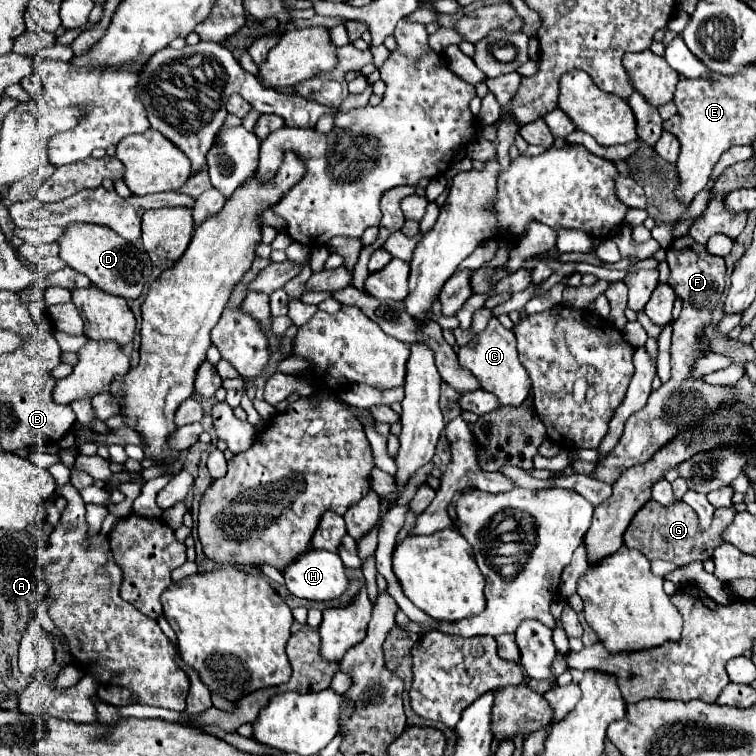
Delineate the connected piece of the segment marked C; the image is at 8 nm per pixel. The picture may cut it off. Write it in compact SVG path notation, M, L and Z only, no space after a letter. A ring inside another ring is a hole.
M491 319L489 325L477 335L475 343L465 345L457 353L459 363L469 369L481 383L481 389L495 393L501 405L521 405L531 391L531 379L517 357L517 341L513 331L505 329L497 319Z

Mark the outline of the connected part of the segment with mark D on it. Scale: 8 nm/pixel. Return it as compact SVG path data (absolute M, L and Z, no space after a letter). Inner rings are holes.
M71 225L65 229L65 235L57 243L61 247L59 257L75 271L87 275L95 287L109 295L137 299L143 293L147 279L151 277L151 259L147 251L143 251L143 247L139 245L119 239L119 235L115 235L115 231L111 231L109 227Z

